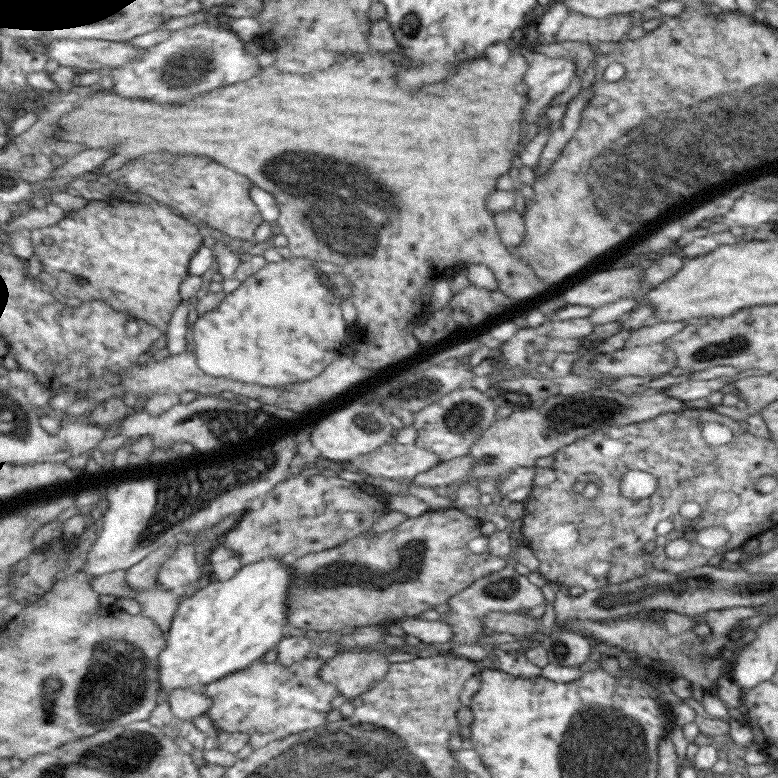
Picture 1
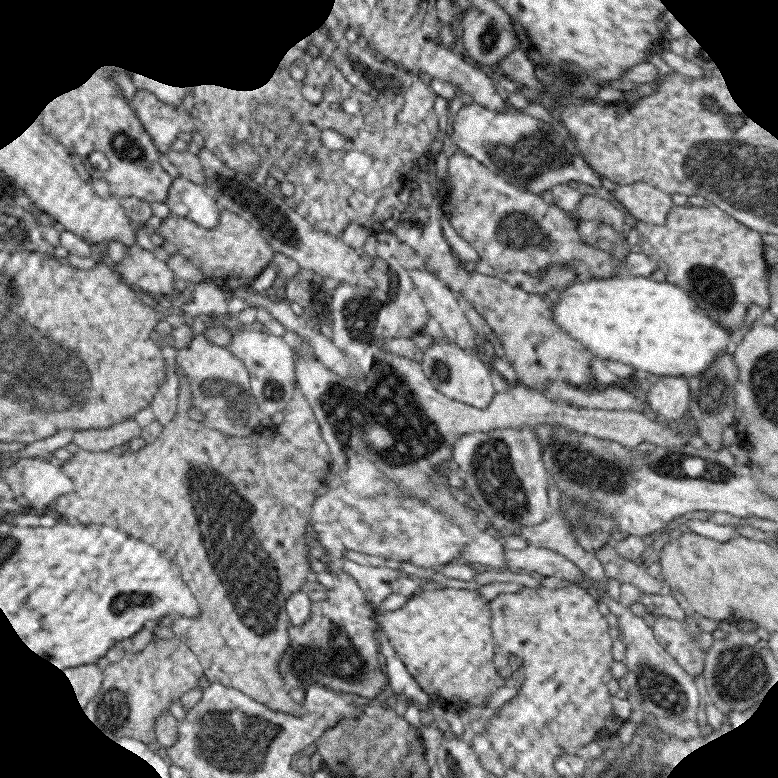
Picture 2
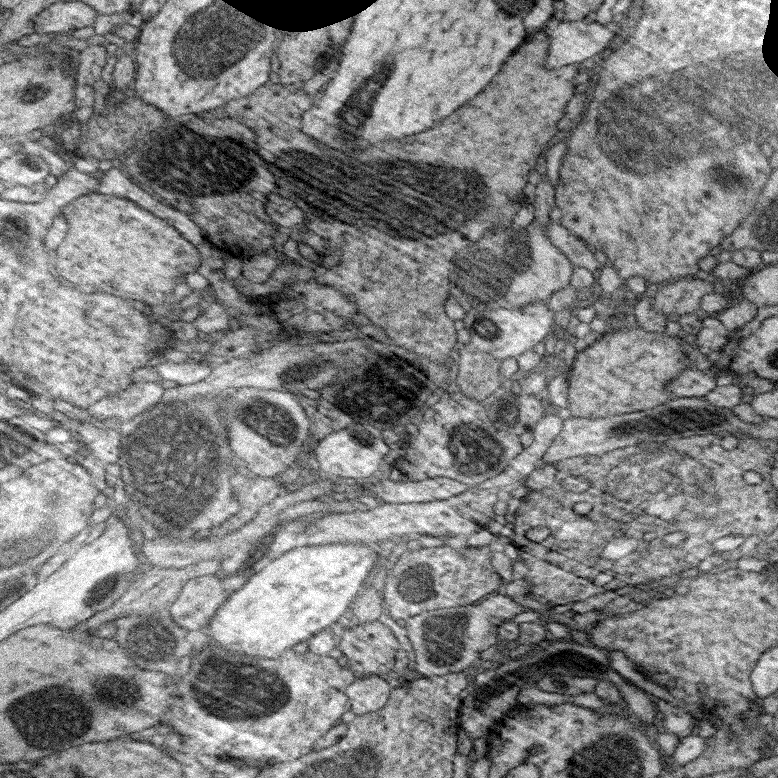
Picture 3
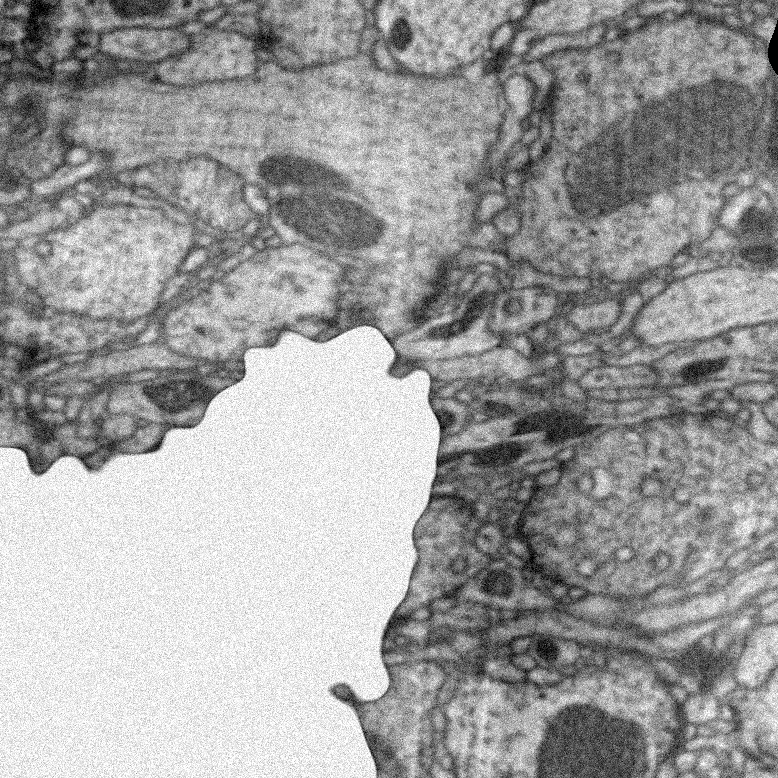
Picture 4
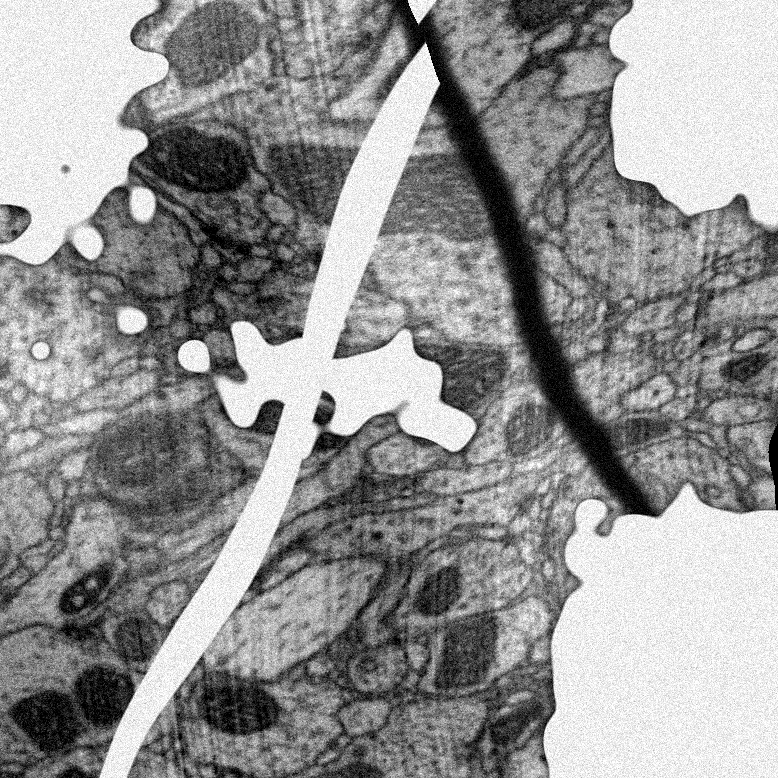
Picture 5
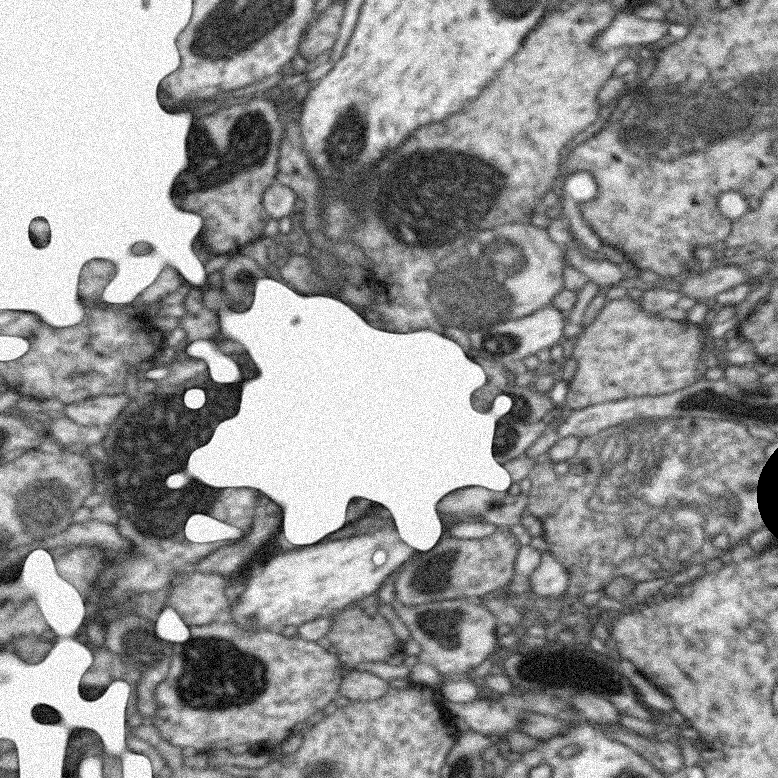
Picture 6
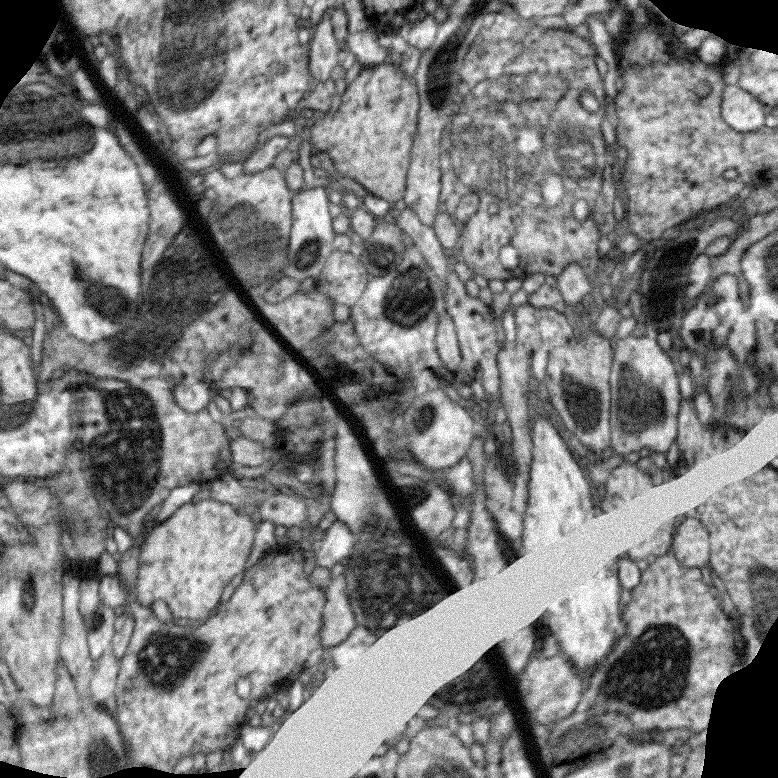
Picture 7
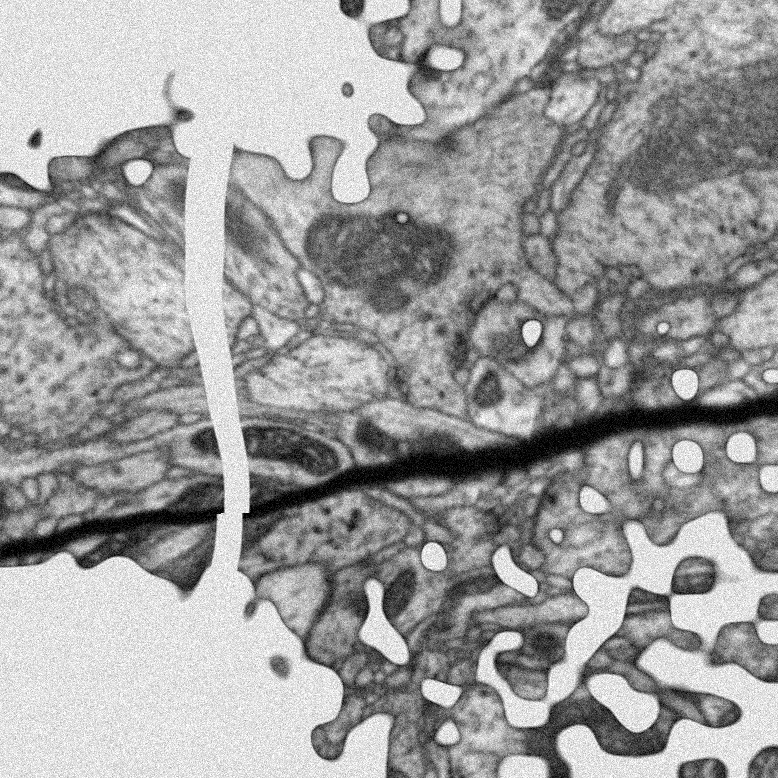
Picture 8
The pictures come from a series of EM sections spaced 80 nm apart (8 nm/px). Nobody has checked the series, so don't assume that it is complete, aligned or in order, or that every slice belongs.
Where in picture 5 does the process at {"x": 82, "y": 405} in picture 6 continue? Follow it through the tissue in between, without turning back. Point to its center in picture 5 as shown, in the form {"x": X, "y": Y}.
{"x": 118, "y": 393}

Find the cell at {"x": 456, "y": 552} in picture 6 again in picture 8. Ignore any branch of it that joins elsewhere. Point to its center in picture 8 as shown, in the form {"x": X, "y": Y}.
{"x": 398, "y": 597}

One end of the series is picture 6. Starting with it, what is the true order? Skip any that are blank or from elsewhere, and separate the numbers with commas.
6, 7, 3, 5, 2, 8, 1, 4

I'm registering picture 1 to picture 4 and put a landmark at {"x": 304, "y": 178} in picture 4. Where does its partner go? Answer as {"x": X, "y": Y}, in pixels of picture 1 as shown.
{"x": 309, "y": 180}

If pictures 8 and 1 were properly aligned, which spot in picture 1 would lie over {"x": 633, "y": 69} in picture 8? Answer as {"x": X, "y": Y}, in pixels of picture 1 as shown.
{"x": 622, "y": 45}

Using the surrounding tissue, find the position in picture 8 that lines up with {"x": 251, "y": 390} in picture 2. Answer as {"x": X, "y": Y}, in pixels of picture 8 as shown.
{"x": 502, "y": 367}

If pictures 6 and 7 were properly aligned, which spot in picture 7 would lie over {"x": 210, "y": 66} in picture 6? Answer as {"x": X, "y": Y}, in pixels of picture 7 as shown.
{"x": 31, "y": 411}

